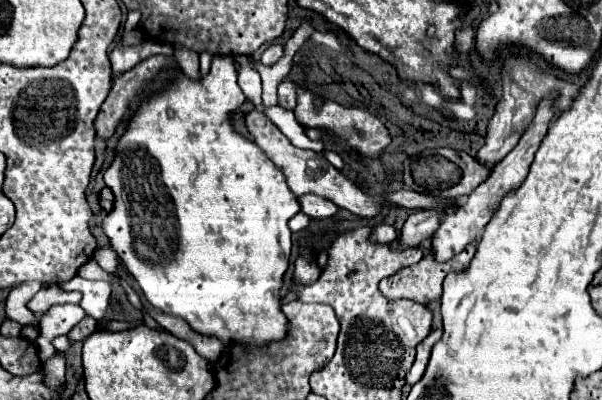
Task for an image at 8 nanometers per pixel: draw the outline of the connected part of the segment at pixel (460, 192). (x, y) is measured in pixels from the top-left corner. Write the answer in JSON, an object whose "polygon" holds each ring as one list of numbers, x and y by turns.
{"polygon":[[443,148,441,154,463,170,463,178,459,180,459,184,443,190,445,198,465,198,465,196,469,196,491,174,491,168,487,168,487,164,481,164,479,160,475,160,473,156,465,154,465,152]]}

